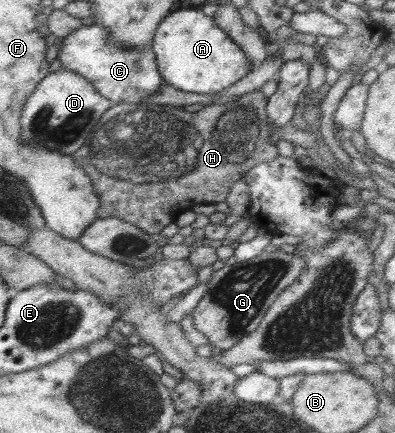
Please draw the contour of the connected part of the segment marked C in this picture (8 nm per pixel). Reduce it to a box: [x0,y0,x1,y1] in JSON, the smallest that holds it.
[56,22,165,104]

